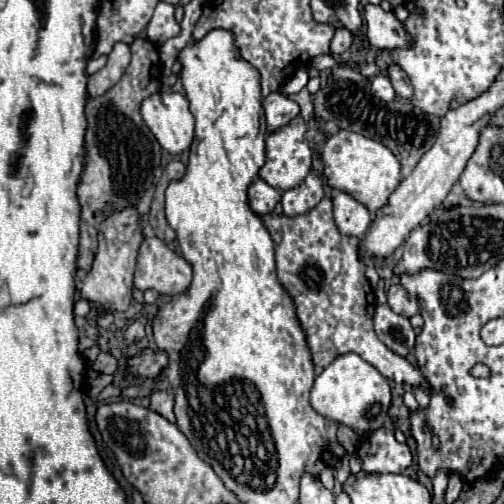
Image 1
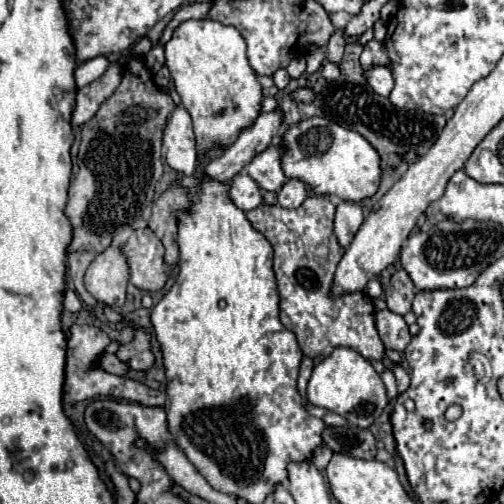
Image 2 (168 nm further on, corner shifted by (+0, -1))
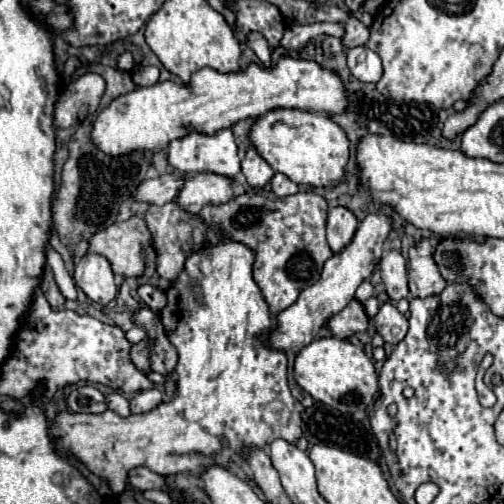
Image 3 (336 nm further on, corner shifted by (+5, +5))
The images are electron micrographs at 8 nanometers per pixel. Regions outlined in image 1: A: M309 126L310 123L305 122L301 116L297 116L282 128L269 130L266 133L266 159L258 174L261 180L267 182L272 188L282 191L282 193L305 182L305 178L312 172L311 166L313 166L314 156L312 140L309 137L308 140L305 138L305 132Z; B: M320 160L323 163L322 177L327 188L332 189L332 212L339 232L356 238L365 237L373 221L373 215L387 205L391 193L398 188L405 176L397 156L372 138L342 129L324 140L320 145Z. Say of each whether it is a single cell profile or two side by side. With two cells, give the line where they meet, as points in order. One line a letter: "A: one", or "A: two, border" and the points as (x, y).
A: one
B: two, border (335, 192), (343, 190), (350, 193), (373, 214)

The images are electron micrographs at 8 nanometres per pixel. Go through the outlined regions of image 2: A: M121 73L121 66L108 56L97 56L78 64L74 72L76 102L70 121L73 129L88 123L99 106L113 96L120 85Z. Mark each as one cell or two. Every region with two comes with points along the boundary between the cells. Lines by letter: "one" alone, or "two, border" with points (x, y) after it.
A: two, border (111, 60), (100, 76), (77, 88)

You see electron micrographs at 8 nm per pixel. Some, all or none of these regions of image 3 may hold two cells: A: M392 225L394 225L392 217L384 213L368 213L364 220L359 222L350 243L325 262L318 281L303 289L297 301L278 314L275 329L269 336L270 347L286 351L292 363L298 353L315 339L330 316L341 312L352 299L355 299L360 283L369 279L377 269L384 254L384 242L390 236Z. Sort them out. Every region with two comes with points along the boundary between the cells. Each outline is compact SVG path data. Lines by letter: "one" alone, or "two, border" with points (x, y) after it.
A: one

